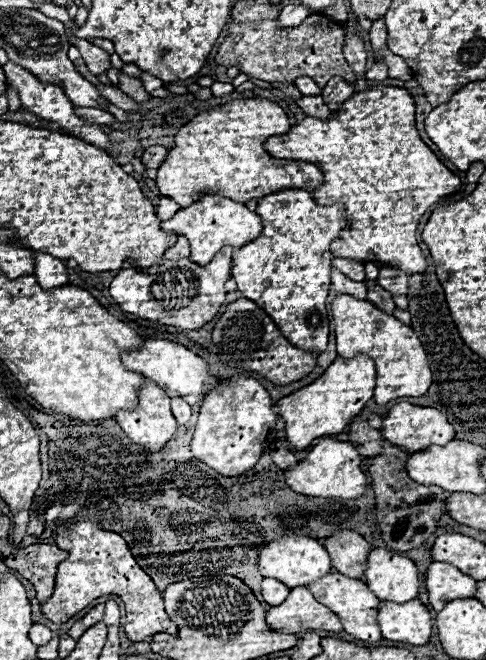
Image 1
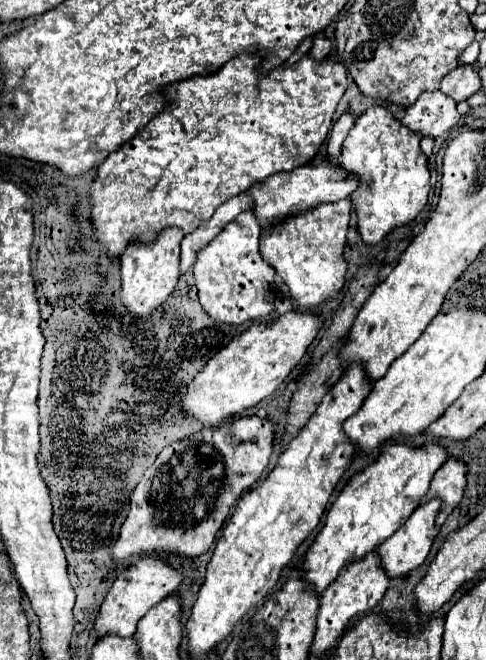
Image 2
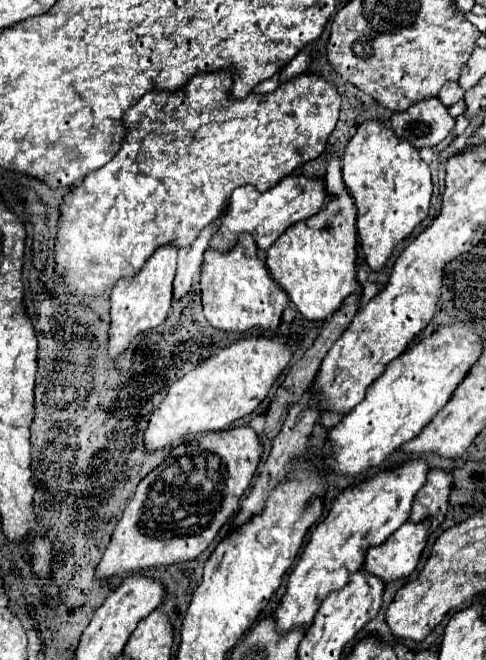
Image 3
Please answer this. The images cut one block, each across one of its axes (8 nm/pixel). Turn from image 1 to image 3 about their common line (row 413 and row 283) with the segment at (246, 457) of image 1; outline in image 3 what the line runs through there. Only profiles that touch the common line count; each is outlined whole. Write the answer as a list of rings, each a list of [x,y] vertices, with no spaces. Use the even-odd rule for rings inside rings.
[[[242,236],[238,244],[222,254],[216,250],[206,250],[200,274],[202,306],[206,320],[224,332],[244,334],[252,328],[264,332],[276,332],[282,322],[282,312],[288,306],[286,292],[272,280],[266,266],[256,256],[258,248],[252,236]]]

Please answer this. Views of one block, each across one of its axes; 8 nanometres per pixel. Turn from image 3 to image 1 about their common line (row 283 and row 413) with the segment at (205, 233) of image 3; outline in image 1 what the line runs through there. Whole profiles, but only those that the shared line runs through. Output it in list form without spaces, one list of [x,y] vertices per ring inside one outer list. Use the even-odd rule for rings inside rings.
[[[172,398],[172,412],[178,424],[188,424],[188,420],[192,418],[192,408],[182,398]]]

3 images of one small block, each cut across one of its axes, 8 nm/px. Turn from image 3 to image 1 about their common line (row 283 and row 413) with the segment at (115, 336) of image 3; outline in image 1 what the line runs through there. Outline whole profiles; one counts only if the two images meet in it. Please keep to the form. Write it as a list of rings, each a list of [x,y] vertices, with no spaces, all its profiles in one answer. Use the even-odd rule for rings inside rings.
[[[146,380],[140,388],[138,408],[132,412],[118,412],[114,418],[126,436],[148,452],[160,452],[178,428],[170,412],[168,394],[152,380]]]

